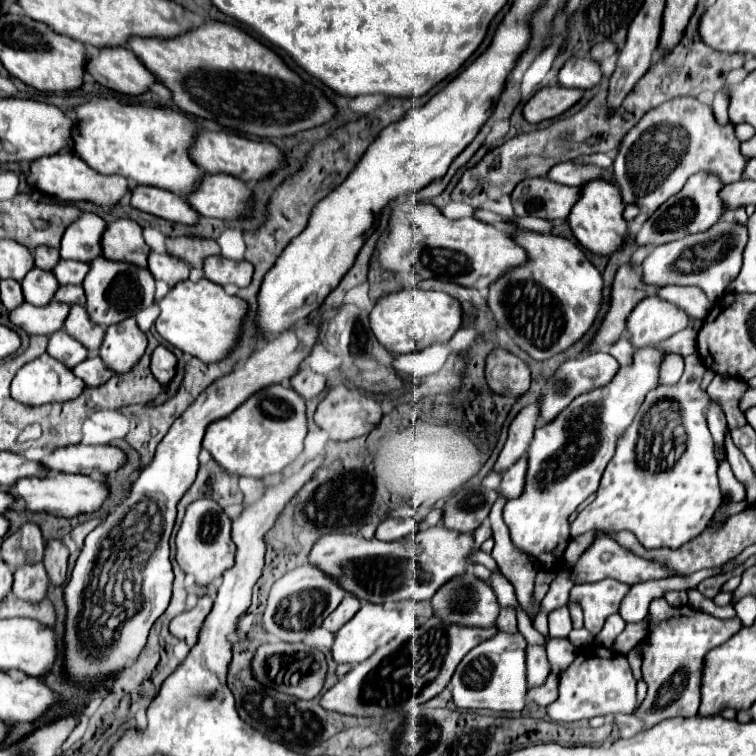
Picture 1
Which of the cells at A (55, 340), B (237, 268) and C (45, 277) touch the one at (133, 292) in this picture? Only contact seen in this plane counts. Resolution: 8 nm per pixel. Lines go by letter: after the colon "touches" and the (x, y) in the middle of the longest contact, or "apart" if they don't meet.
A: apart
B: apart
C: apart

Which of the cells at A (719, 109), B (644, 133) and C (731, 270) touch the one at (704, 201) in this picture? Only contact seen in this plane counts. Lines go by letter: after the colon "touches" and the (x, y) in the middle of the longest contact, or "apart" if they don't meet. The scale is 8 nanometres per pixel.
A: apart
B: touches (685, 183)
C: touches (684, 237)

